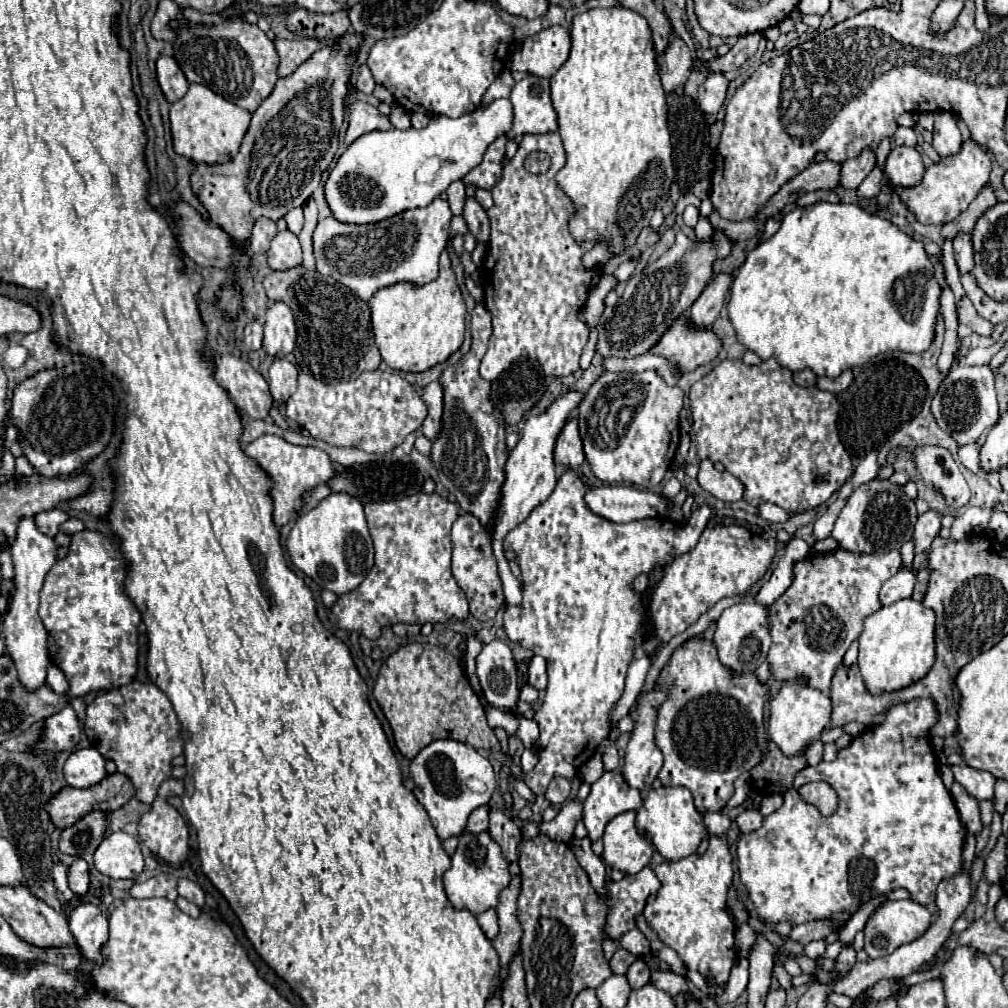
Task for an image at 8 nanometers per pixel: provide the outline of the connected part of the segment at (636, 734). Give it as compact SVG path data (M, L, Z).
M649 692L645 694L641 700L639 700L639 706L631 712L631 718L635 720L635 728L633 728L633 736L627 744L627 750L625 750L625 760L623 760L623 778L625 782L631 786L631 788L637 788L641 792L645 790L651 790L651 784L653 780L657 778L661 766L663 766L663 756L659 752L659 748L653 744L653 730L655 730L655 708L665 700L665 694L663 692Z

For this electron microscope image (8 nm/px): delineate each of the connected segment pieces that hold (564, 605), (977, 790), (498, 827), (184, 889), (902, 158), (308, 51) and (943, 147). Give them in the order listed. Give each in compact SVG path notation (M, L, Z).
M567 470L559 480L557 480L557 486L553 490L553 494L541 504L537 506L531 516L519 524L517 528L513 528L507 536L505 536L505 548L513 550L515 552L515 562L519 564L521 568L521 574L523 574L523 602L519 606L509 606L505 608L505 614L503 614L503 626L505 626L505 632L509 636L511 642L519 642L523 648L531 650L533 654L539 654L547 660L547 676L549 676L549 684L547 684L547 694L545 694L545 700L543 700L543 706L535 712L535 722L539 724L539 730L541 730L541 736L539 736L539 762L537 766L525 774L523 782L535 792L535 794L545 794L549 782L557 776L563 776L567 780L573 780L579 772L579 766L589 760L597 748L599 748L599 742L603 742L603 738L609 736L609 730L611 730L611 710L613 706L617 704L617 700L621 698L623 694L623 684L625 684L625 674L627 674L627 668L633 660L633 654L635 654L635 634L639 632L639 628L643 626L643 620L645 620L645 606L641 602L641 596L633 590L633 580L635 576L643 574L643 572L651 572L655 566L667 566L673 558L681 556L681 554L687 554L689 550L693 550L699 542L699 536L707 526L707 523L711 517L713 508L710 505L703 505L698 507L692 512L689 520L682 524L675 522L669 518L648 518L637 520L637 522L631 522L631 524L611 524L607 518L601 518L597 514L593 514L589 510L589 506L585 504L585 494L587 490L591 490L591 484L587 482L587 476L581 474L581 472L575 472L575 470Z
M953 766L955 780L977 800L993 800L995 778L989 772L975 770L971 766Z
M489 810L489 834L501 846L501 854L509 866L509 874L513 876L513 892L519 892L521 870L517 866L517 846L521 842L521 828L503 810Z
M179 878L177 892L179 892L179 896L183 896L183 898L187 898L189 902L197 904L199 908L203 908L203 906L205 906L205 894L203 894L203 890L201 890L195 882L185 880L185 878Z
M895 146L883 168L887 180L893 184L893 188L911 188L917 186L925 174L923 158L915 148L905 148L905 146Z
M275 38L275 48L279 54L279 68L277 74L289 76L297 66L301 66L307 56L311 56L315 50L319 50L319 40L303 38L303 40L281 40Z
M937 112L935 114L935 124L933 124L933 148L941 158L951 156L959 152L963 144L961 132L955 124L955 118L951 112Z

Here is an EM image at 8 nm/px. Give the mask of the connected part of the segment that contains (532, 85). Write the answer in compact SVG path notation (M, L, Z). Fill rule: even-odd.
M525 76L511 90L513 104L513 126L507 133L507 139L525 134L547 134L557 132L557 112L551 106L549 98L549 80L537 76Z

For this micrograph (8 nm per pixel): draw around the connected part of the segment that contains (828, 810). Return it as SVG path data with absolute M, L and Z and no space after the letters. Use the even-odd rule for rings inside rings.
M810 782L799 789L801 797L813 804L823 816L830 816L837 810L838 797L826 782Z

